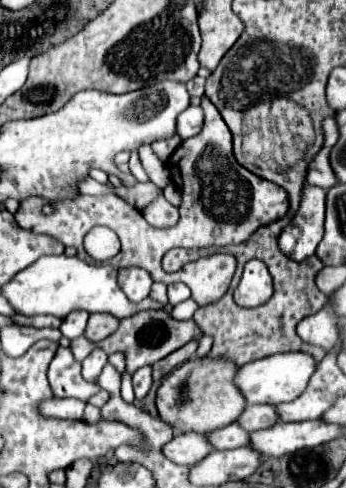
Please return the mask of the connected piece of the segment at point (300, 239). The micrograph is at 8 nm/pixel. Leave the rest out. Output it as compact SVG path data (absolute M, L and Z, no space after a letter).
M308 185L298 213L278 237L278 245L286 257L292 261L304 261L316 253L316 247L324 237L324 211L326 191Z

